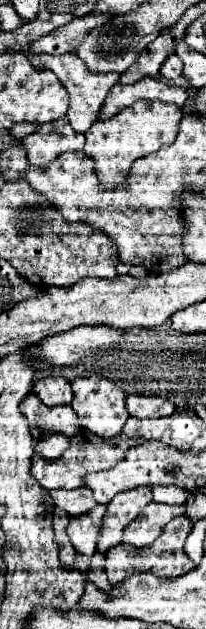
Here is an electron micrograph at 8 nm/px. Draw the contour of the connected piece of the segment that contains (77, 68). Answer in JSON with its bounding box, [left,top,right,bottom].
[28,52,120,132]

